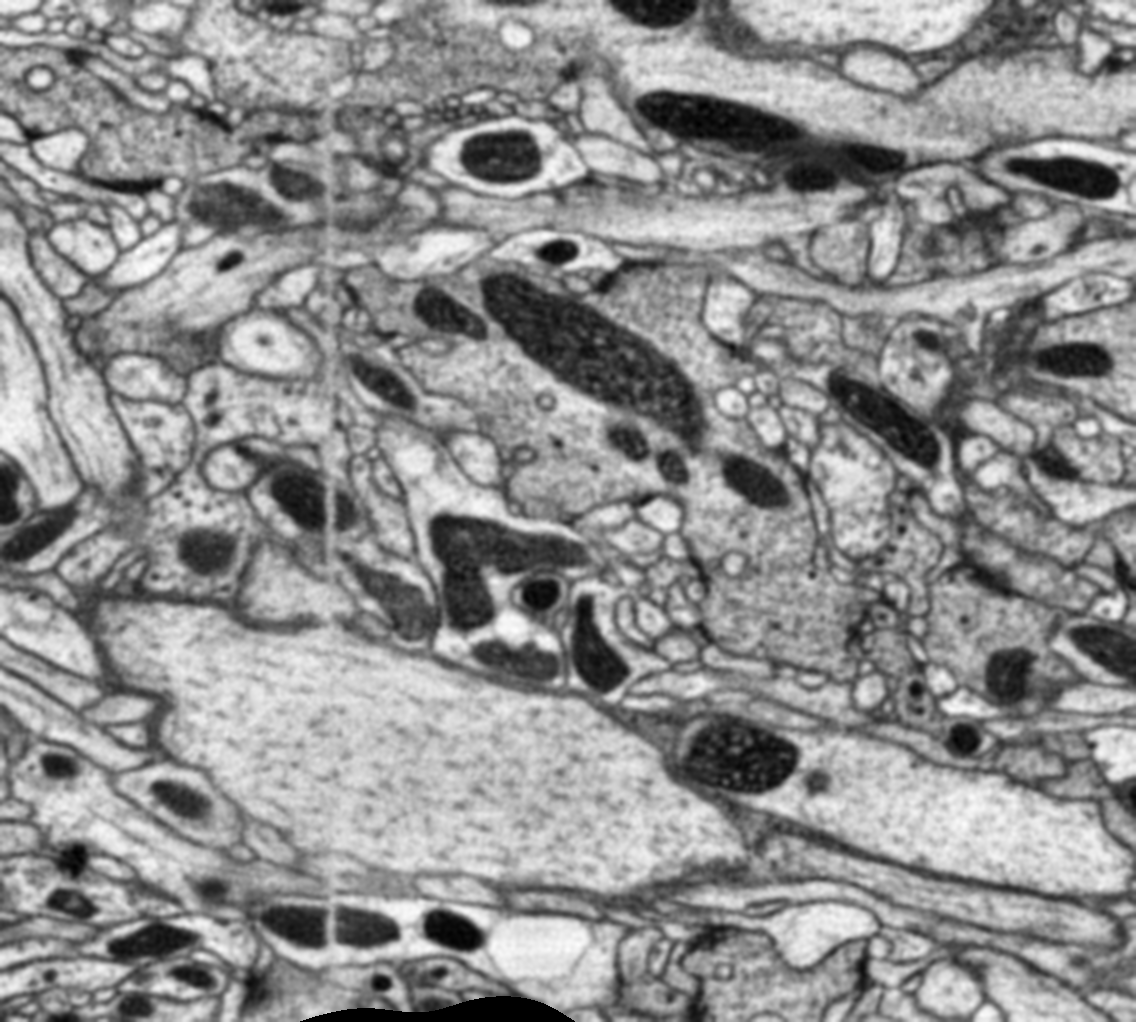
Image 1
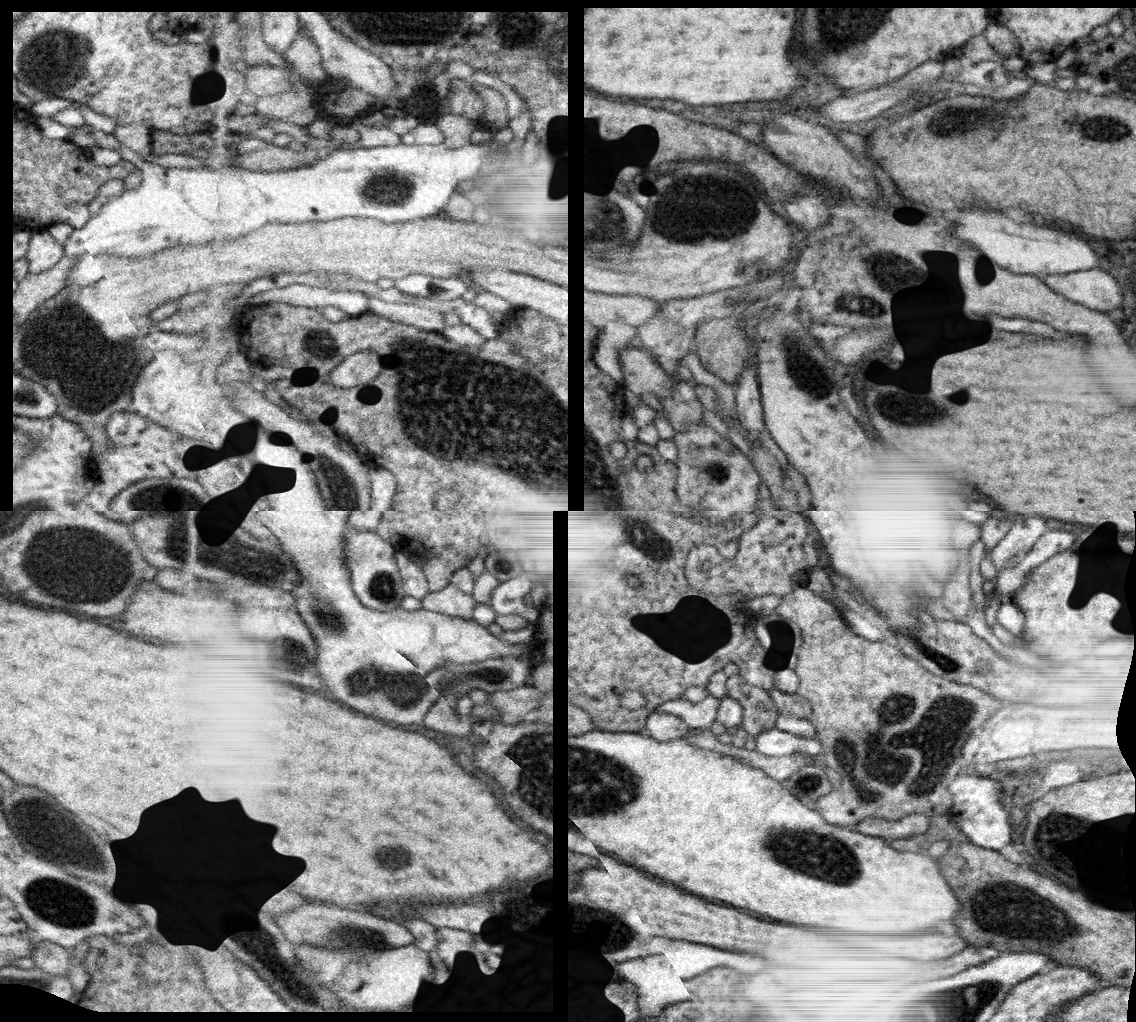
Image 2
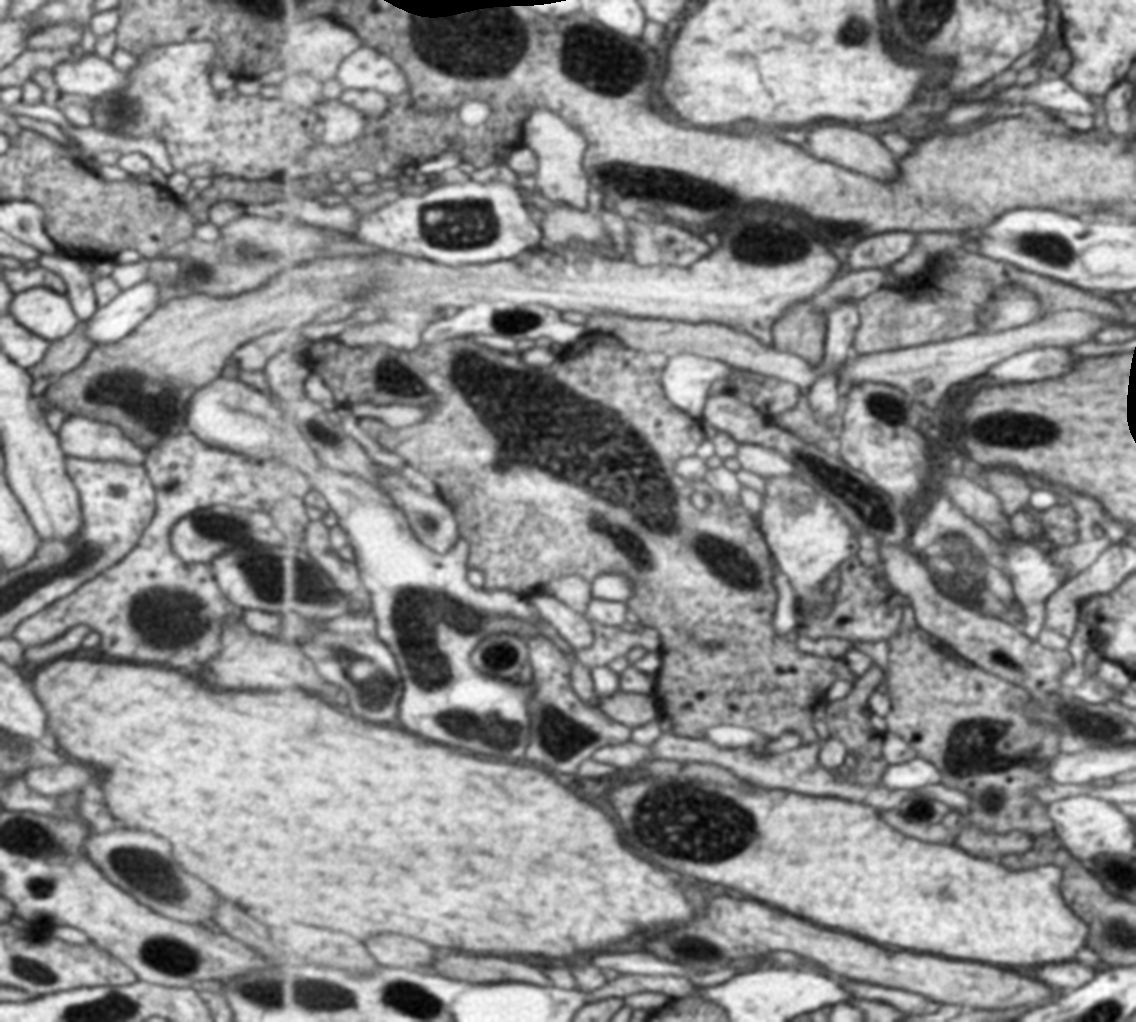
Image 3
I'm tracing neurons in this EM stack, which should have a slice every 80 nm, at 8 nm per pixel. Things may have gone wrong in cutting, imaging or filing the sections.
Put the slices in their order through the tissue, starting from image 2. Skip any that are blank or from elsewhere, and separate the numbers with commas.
2, 3, 1

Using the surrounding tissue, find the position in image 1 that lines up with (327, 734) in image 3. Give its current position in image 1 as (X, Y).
(369, 666)

